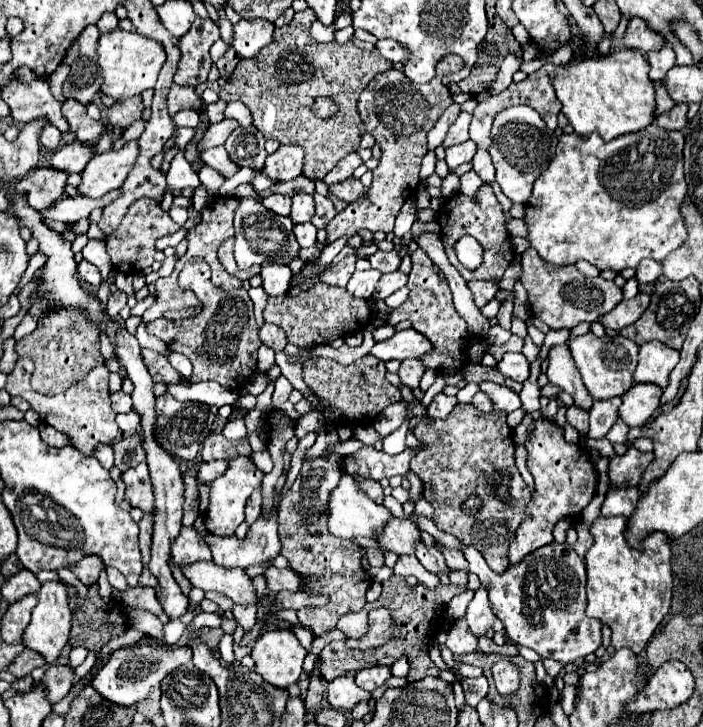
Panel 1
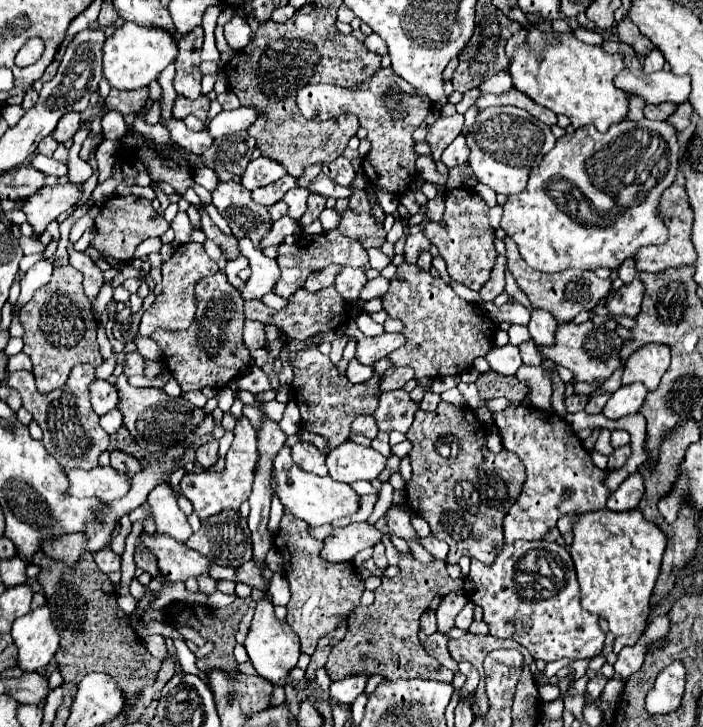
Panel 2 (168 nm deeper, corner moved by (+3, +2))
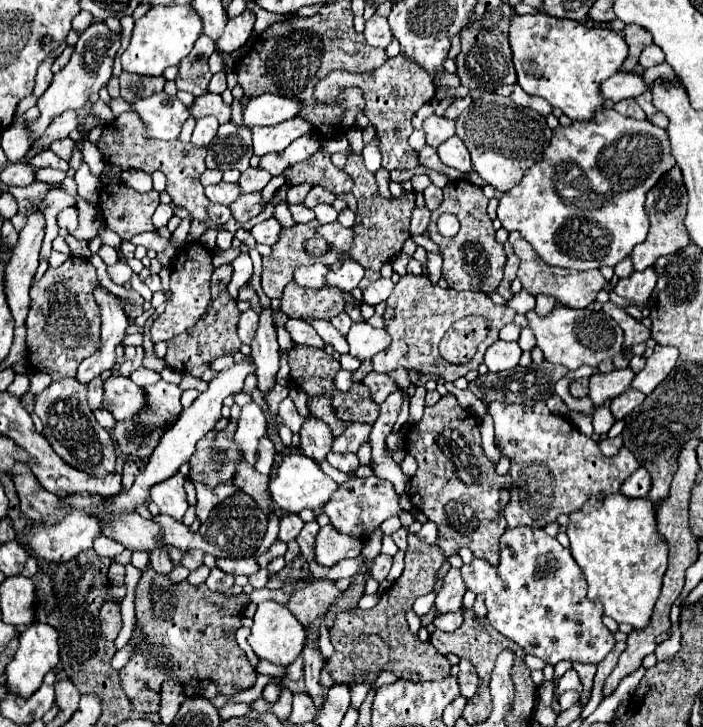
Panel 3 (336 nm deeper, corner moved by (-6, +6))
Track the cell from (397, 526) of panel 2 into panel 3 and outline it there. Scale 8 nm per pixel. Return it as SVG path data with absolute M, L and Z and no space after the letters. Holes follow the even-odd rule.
M352 476L336 488L336 494L332 494L332 498L324 506L324 514L330 518L330 524L340 530L340 534L348 534L360 542L366 542L366 536L370 536L386 518L390 518L392 514L400 514L398 494L388 480L382 480L378 476Z

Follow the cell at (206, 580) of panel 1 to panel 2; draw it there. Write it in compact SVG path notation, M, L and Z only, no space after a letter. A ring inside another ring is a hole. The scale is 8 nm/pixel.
M143 532L139 536L139 542L143 542L157 556L159 570L171 582L177 582L177 580L185 582L187 578L199 578L203 574L209 574L211 570L211 564L213 564L211 558L175 542L165 534L157 532L149 536L147 532Z

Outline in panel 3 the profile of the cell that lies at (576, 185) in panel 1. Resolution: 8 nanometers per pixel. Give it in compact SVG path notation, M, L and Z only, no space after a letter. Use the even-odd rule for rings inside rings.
M612 108L598 110L592 120L574 120L570 126L558 126L552 132L550 144L540 162L530 166L520 182L500 198L498 220L502 228L518 230L546 264L590 270L616 266L628 258L632 248L648 236L648 216L644 212L646 192L676 164L670 154L666 130L648 120L634 120L618 114Z

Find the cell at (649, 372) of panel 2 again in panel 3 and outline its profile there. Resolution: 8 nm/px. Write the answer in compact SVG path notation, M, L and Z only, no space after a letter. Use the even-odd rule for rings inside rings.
M654 346L654 352L646 360L644 370L640 370L634 376L632 388L640 390L644 394L650 394L668 376L668 372L674 368L676 358L678 358L676 348L672 348L672 346Z

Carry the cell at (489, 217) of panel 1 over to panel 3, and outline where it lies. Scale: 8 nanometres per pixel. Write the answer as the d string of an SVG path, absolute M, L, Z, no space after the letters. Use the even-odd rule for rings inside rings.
M452 180L444 186L444 200L442 204L432 212L432 220L428 226L428 236L434 244L440 248L440 256L444 260L442 264L442 278L448 282L454 290L474 290L474 292L496 292L496 288L502 282L504 264L506 264L506 252L500 242L496 242L492 228L492 220L486 214L488 198L482 194L482 188L466 182L466 180ZM440 214L454 214L460 222L460 230L452 238L444 238L436 230L436 220Z

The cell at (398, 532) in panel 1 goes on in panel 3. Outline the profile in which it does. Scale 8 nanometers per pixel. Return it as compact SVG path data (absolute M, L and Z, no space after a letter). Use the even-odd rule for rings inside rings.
M330 524L322 526L314 544L314 558L320 566L334 566L344 558L356 558L362 550L362 542L336 532Z

